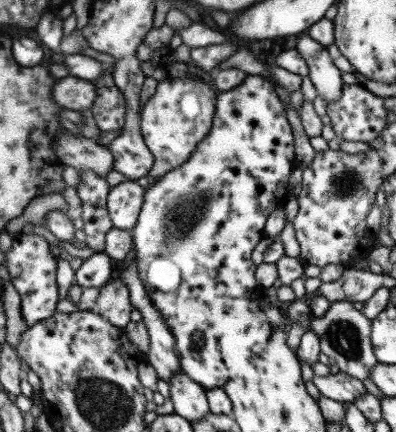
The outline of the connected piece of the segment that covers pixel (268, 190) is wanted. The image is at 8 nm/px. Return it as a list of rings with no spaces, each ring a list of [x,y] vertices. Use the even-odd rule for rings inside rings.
[[[248,75],[239,86],[228,91],[220,91],[217,94],[213,126],[209,130],[206,139],[198,144],[196,151],[190,159],[174,170],[163,174],[159,181],[147,188],[143,205],[136,224],[131,228],[135,258],[138,265],[138,274],[144,284],[144,290],[152,299],[154,306],[164,317],[165,323],[175,340],[175,351],[184,371],[194,382],[203,386],[205,390],[223,387],[232,377],[242,376],[243,372],[256,368],[258,358],[268,350],[268,338],[272,336],[272,325],[260,308],[260,296],[263,289],[256,284],[256,265],[252,261],[252,251],[256,244],[265,238],[265,224],[268,216],[278,207],[283,206],[286,196],[290,194],[289,180],[292,171],[296,168],[296,152],[294,147],[293,127],[287,119],[287,114],[278,97],[273,84],[263,76]]]

